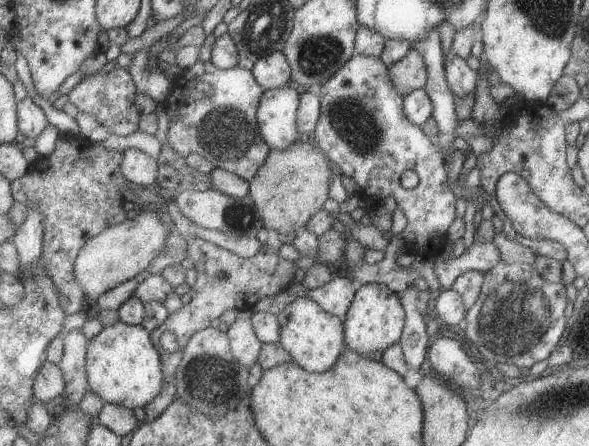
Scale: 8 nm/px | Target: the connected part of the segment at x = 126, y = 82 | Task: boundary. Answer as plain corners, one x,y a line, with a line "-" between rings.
116,67
105,75
96,74
84,80
74,89
69,91
69,101
74,103
80,111
92,113
101,123
120,136
128,136
132,132
142,132
141,120
143,112
135,103
137,97
137,84
132,73
123,67

